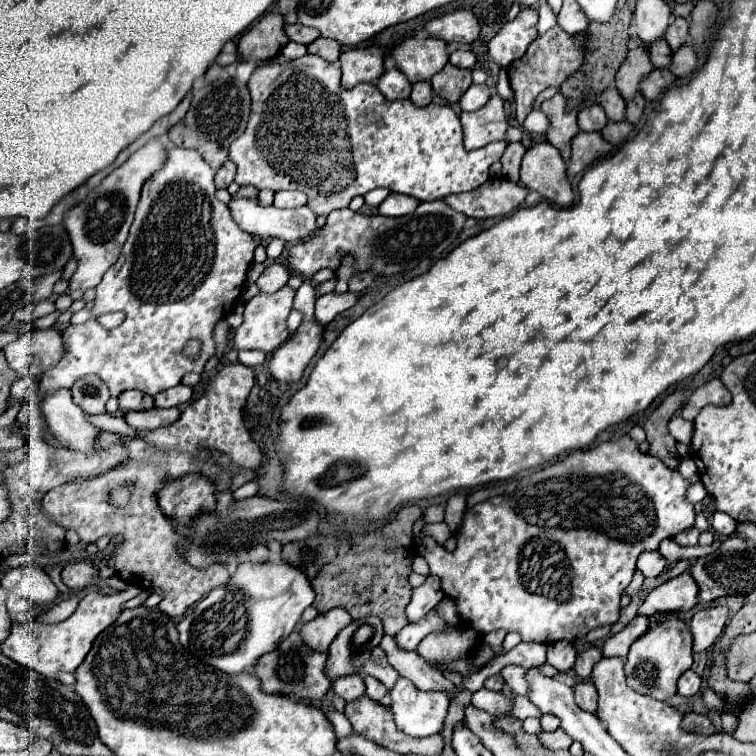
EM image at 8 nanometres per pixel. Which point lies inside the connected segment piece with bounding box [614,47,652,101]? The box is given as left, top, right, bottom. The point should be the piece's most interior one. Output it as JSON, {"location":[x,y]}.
{"location":[637,64]}

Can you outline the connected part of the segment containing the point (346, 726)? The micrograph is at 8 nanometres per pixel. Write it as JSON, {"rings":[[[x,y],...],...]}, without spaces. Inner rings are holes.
{"rings":[[[328,711],[326,715],[328,715],[330,723],[334,725],[334,731],[336,731],[336,737],[338,737],[338,739],[346,739],[346,737],[354,735],[354,729],[352,729],[350,721],[346,721],[344,713],[338,713],[338,711]]]}

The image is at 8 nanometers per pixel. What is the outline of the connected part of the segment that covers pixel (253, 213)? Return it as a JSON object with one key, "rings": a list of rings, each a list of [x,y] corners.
{"rings":[[[232,197],[228,203],[232,219],[240,225],[240,229],[248,231],[250,235],[258,235],[262,239],[272,239],[278,237],[282,241],[302,241],[312,235],[312,229],[316,229],[316,215],[304,205],[296,209],[278,209],[274,205],[264,207],[260,205],[258,199],[246,199],[246,197]]]}

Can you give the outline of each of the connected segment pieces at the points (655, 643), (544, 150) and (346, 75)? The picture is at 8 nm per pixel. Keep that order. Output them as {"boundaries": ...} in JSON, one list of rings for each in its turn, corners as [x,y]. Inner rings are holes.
{"boundaries":[[[[668,619],[658,627],[648,629],[642,637],[632,643],[632,649],[624,663],[626,683],[648,697],[666,701],[676,693],[678,677],[688,671],[692,665],[692,635],[688,625],[682,619]]],[[[536,143],[522,157],[520,183],[538,191],[558,207],[570,207],[574,193],[566,179],[566,163],[548,143]]],[[[378,47],[348,49],[340,55],[342,87],[352,89],[358,83],[372,83],[384,73],[384,55]]]]}

